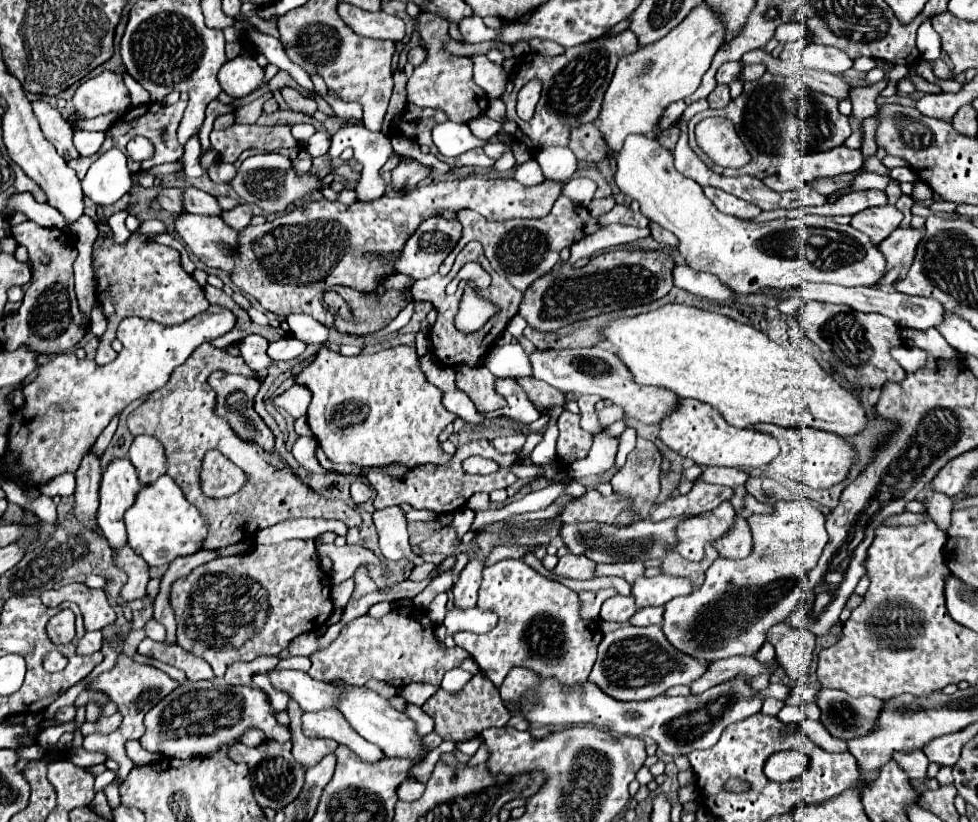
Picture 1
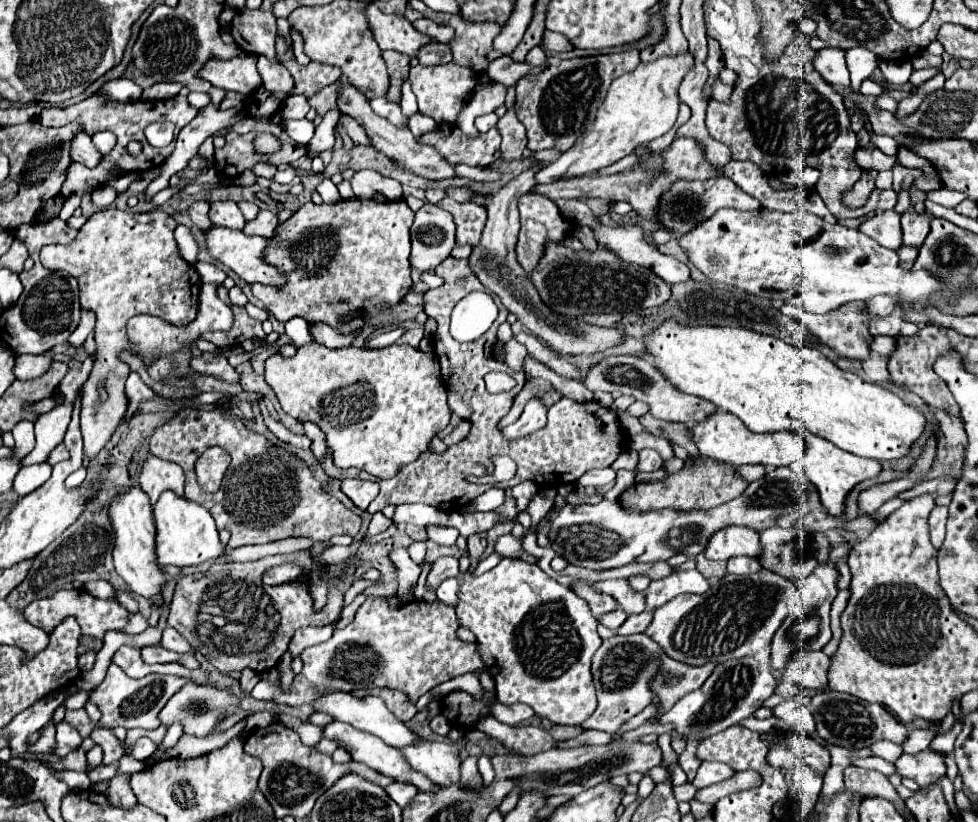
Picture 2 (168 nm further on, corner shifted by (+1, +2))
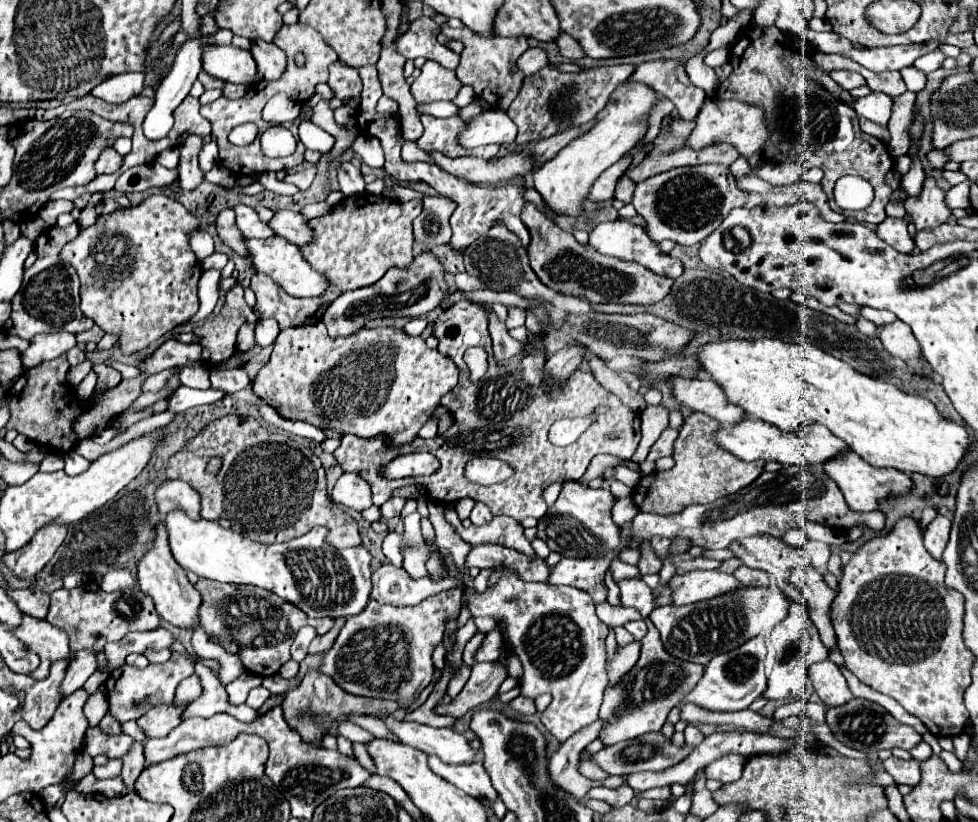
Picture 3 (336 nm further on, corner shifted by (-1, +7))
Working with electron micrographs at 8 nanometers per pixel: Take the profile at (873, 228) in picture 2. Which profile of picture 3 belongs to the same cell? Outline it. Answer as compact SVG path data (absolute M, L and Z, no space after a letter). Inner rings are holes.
M886 218L882 224L878 224L876 234L890 244L892 248L896 248L898 252L910 254L914 250L914 240L908 234L908 220L906 218Z

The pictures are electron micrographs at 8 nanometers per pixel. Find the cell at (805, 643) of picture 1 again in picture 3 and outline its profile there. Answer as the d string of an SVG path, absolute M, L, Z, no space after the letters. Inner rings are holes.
M832 660L814 662L810 666L810 680L812 680L812 686L818 692L818 696L828 706L844 704L844 702L848 702L848 698L852 698L852 692L848 688L840 668Z

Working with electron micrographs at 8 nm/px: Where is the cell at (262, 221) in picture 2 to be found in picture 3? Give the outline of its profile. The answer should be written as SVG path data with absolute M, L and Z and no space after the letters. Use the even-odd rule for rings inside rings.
M276 210L268 226L274 230L276 236L282 236L296 246L304 246L312 240L312 230L306 226L306 218L298 212Z

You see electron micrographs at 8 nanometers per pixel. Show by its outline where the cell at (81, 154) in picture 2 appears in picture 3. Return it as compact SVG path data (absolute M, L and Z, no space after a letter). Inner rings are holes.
M104 148L98 160L94 162L94 170L96 174L110 174L110 172L116 172L120 164L122 164L122 156L114 148Z

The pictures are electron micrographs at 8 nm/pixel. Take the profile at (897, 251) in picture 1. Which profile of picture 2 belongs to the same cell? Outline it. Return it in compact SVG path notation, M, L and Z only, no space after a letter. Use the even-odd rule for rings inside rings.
M914 209L906 211L902 215L902 231L904 231L904 245L912 245L912 247L920 247L930 231L930 213L918 213Z

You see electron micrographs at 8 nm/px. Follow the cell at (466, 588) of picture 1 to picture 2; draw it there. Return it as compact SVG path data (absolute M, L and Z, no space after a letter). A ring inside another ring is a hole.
M476 533L476 535L470 535L468 537L468 553L470 553L472 567L470 567L470 571L464 577L472 575L472 571L476 569L476 565L480 561L480 555L484 553L484 549L486 549L486 533Z

